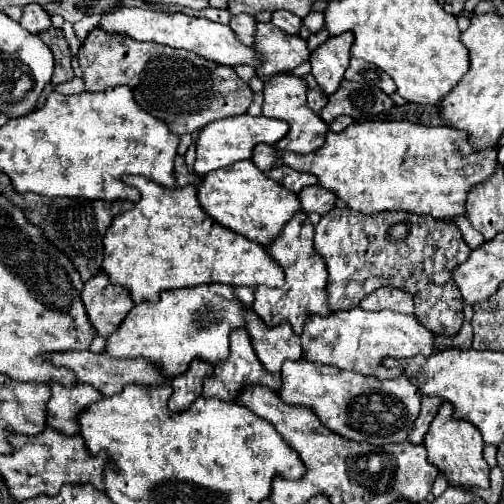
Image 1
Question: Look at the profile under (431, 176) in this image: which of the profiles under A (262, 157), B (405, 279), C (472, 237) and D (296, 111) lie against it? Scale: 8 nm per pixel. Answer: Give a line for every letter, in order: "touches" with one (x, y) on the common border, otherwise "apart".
A: touches (280, 157)
B: touches (399, 210)
C: touches (458, 216)
D: touches (308, 152)

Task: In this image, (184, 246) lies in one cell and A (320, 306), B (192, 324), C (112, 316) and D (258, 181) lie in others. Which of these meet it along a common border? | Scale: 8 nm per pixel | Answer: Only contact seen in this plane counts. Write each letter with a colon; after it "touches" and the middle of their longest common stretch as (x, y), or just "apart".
A: touches (279, 266)
B: touches (182, 288)
C: touches (119, 285)
D: touches (223, 225)

